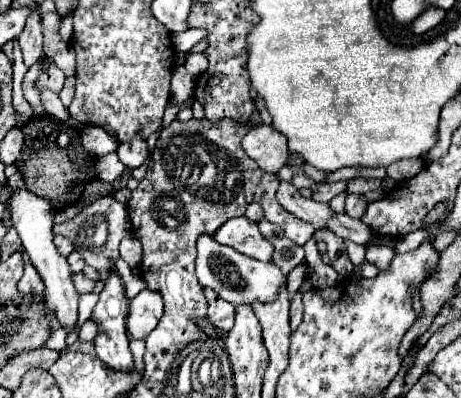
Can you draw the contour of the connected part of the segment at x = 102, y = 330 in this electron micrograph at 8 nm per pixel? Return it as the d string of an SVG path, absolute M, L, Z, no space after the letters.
M113 272L109 276L109 280L105 282L103 294L91 314L91 320L95 320L99 324L99 334L93 340L95 350L97 350L97 358L101 362L105 362L107 370L117 370L117 372L129 372L133 370L133 354L129 350L129 336L127 336L127 328L125 328L125 318L127 318L127 308L129 306L129 298L125 296L125 288L121 278Z

